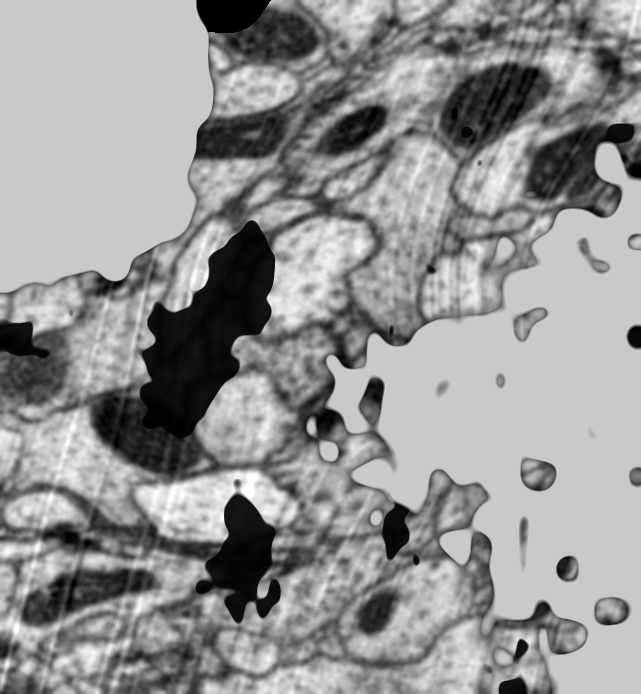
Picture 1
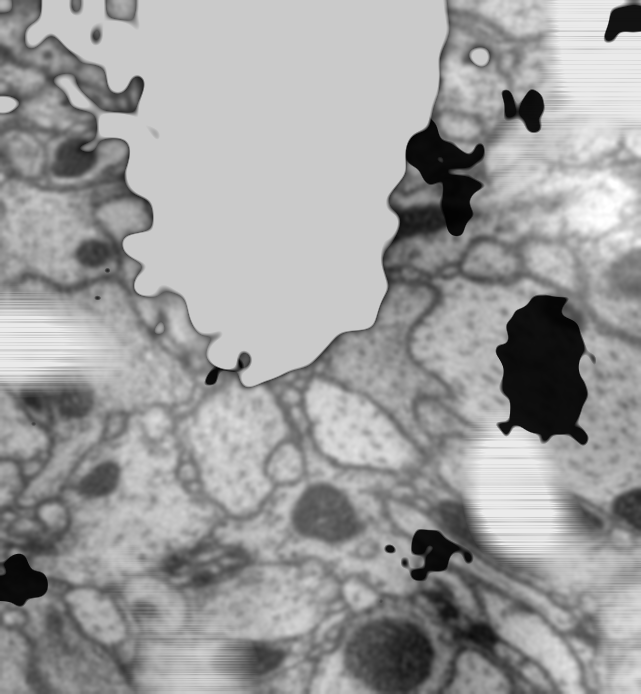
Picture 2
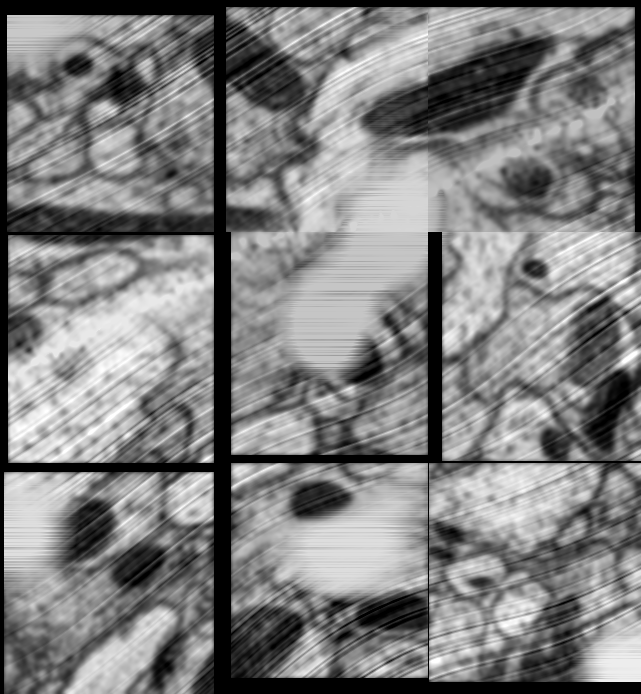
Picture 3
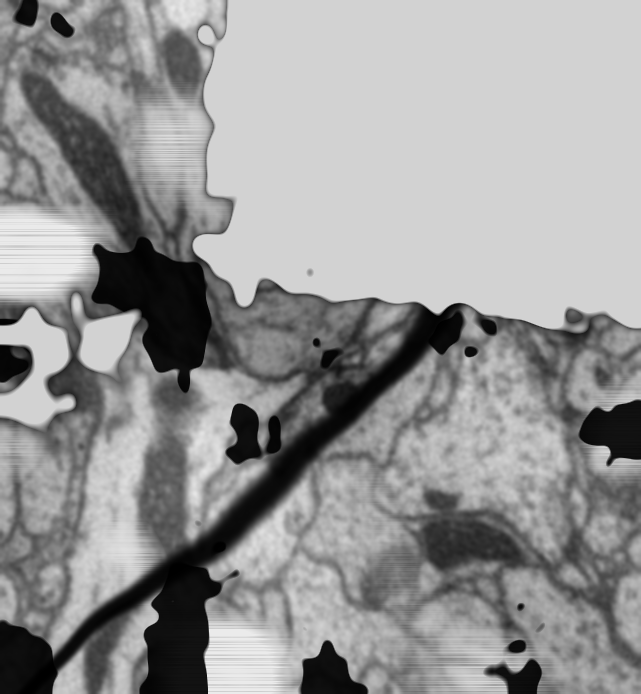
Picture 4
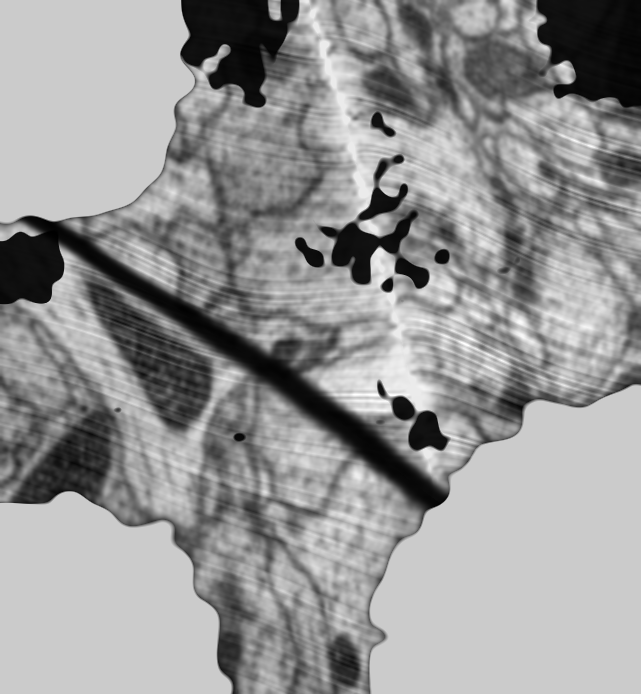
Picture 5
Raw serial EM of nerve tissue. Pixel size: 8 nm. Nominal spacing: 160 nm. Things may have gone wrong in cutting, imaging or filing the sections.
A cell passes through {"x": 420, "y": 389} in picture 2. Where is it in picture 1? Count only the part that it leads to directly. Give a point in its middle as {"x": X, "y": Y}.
{"x": 411, "y": 201}

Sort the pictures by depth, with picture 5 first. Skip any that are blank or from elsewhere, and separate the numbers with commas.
5, 4, 3, 2, 1

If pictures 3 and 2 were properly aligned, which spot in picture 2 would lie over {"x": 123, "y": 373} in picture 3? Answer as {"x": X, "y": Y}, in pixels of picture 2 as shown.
{"x": 468, "y": 356}

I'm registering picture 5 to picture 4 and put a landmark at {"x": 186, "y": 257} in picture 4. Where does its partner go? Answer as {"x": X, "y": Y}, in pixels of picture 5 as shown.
{"x": 279, "y": 502}

